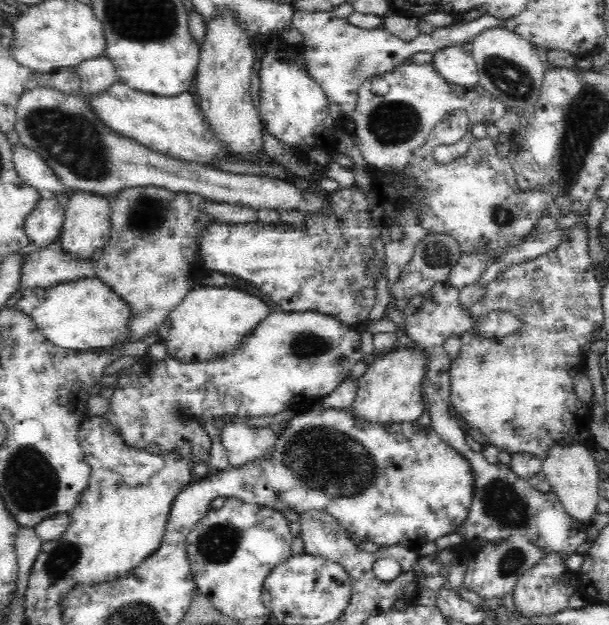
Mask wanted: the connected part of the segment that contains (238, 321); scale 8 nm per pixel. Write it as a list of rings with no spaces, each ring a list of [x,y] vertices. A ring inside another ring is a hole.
[[[198,285],[192,288],[168,314],[157,333],[167,354],[182,362],[214,359],[230,351],[264,319],[270,308],[260,298],[237,288]]]

